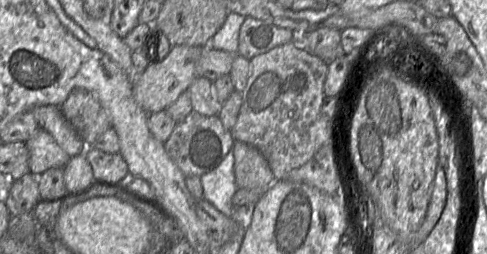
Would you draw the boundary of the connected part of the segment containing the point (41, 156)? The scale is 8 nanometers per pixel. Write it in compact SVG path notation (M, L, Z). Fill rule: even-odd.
M38 129L25 143L29 150L29 169L36 176L50 168L64 168L71 158L44 129Z

